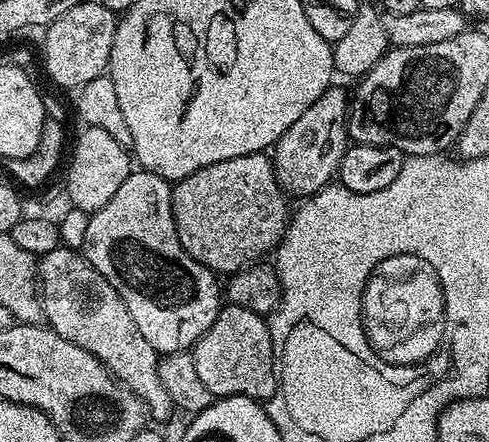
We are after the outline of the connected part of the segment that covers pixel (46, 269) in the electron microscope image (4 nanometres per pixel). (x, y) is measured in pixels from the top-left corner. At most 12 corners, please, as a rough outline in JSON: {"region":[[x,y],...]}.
{"region":[[77,249],[37,266],[45,324],[143,401],[175,408],[160,354]]}

